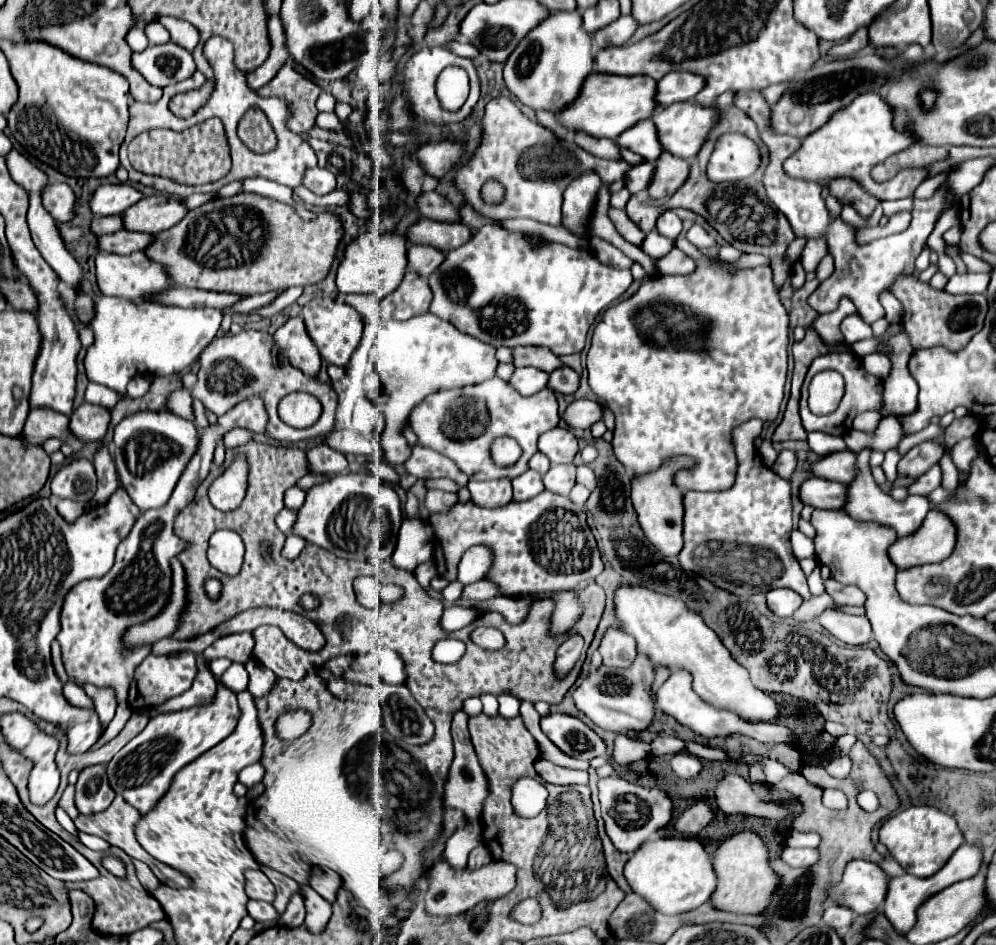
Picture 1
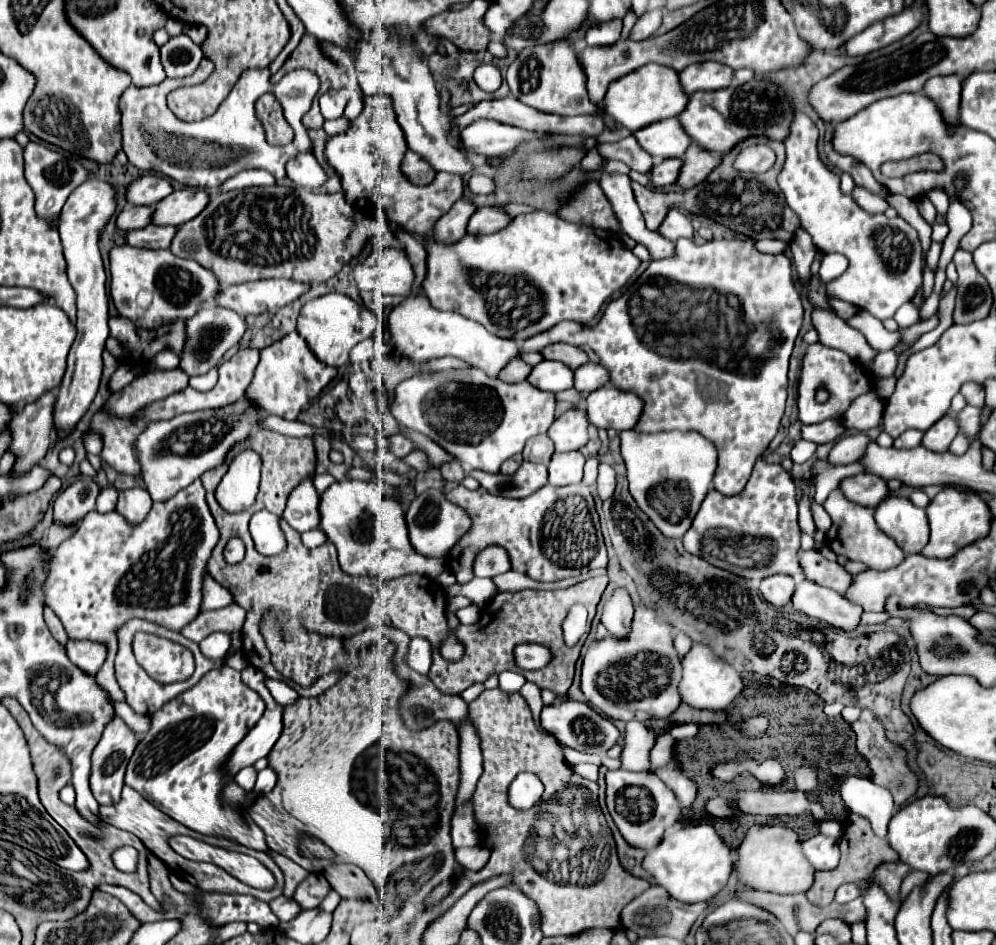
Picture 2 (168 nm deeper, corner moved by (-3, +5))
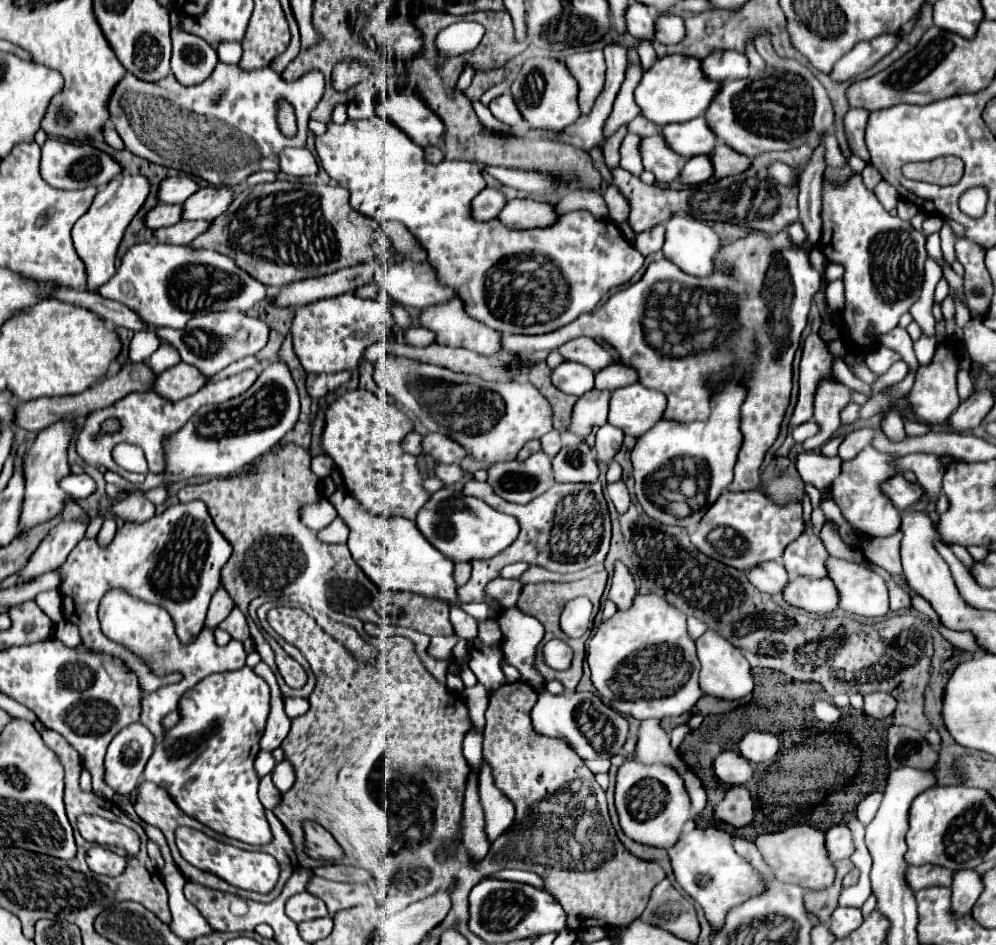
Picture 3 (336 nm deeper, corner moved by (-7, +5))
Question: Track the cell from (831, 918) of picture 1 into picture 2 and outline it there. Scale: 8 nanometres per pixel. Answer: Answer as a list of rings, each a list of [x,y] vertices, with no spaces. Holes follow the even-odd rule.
[[[843,883],[843,885],[837,889],[835,901],[837,901],[837,903],[849,903],[849,901],[853,901],[857,895],[861,895],[861,889],[859,889],[855,883]]]

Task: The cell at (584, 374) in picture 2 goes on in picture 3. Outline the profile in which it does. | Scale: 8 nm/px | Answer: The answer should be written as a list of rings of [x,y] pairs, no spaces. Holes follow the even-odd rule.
[[[611,363],[609,367],[595,373],[595,389],[599,391],[615,391],[633,383],[637,383],[637,373],[623,363]]]

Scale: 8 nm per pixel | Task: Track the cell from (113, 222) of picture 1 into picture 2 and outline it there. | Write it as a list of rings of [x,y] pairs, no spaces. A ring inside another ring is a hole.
[[[125,207],[119,217],[117,217],[117,227],[123,231],[133,231],[133,229],[143,229],[151,223],[151,217],[155,213],[155,207]]]

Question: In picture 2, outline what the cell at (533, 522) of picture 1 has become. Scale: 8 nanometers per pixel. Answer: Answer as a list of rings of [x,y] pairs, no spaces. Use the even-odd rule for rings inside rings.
[[[463,485],[447,493],[451,503],[457,503],[473,515],[473,531],[453,547],[445,557],[447,569],[457,577],[457,583],[473,579],[473,561],[489,545],[499,545],[507,551],[511,569],[531,575],[537,581],[557,581],[581,575],[589,569],[607,567],[607,551],[599,529],[599,515],[595,511],[593,495],[587,485],[553,487],[545,485],[525,499],[507,499],[487,493],[483,487],[469,491]]]

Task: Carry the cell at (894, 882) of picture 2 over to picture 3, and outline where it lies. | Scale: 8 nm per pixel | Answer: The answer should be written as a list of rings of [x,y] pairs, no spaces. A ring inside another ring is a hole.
[[[939,865],[907,867],[907,883],[913,887],[913,891],[919,891],[921,887],[931,887],[931,885],[949,887],[951,881],[953,881],[953,871],[939,867]]]

